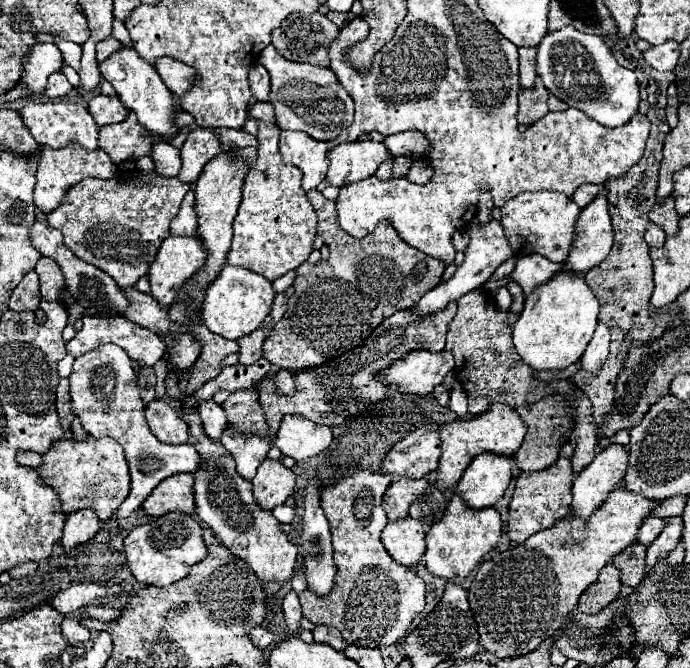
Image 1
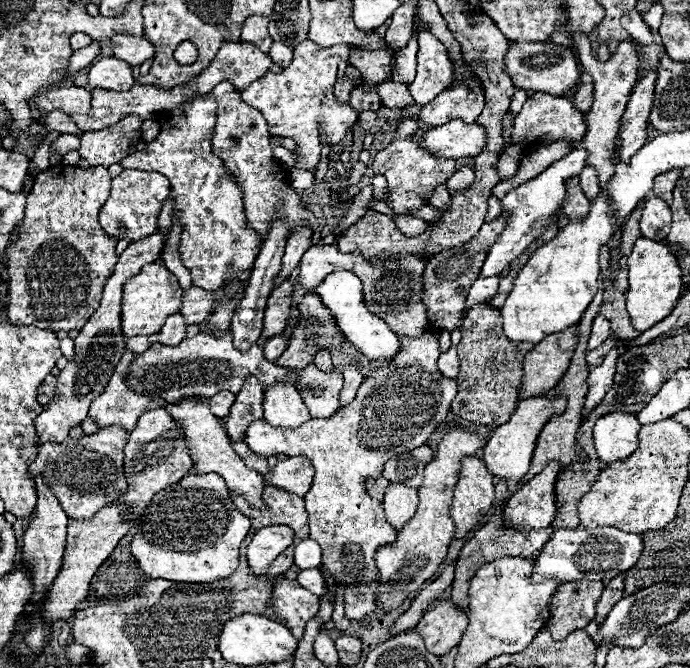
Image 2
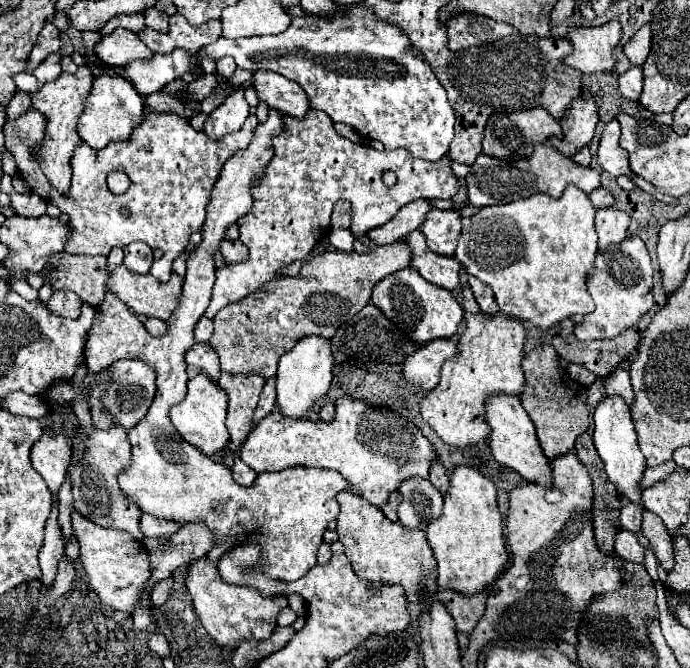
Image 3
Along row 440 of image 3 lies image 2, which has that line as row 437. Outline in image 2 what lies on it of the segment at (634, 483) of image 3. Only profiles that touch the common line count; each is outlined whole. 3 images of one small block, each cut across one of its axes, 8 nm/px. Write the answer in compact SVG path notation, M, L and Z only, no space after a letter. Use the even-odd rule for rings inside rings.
M612 412L598 418L594 426L594 444L602 464L612 464L616 460L628 458L638 448L640 422L636 414Z

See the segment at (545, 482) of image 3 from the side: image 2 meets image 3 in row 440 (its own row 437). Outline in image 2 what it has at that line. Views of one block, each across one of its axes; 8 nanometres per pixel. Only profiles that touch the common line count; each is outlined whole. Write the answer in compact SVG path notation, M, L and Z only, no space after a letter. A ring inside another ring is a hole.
M542 394L542 396L530 396L530 398L520 400L516 410L512 412L510 420L506 424L498 426L492 432L492 436L488 438L488 442L484 446L484 464L486 464L486 468L494 476L518 482L530 468L534 446L536 446L536 440L538 440L544 424L552 416L564 412L564 408L566 408L566 396L556 396L556 394Z

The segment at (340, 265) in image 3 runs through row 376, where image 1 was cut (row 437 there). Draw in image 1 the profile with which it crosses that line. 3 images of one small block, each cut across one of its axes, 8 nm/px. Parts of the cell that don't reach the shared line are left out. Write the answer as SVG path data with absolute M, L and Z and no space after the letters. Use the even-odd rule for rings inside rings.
M238 390L232 392L230 398L222 404L228 414L228 424L236 428L240 434L260 434L268 442L272 442L264 412L258 404L258 394L254 390Z

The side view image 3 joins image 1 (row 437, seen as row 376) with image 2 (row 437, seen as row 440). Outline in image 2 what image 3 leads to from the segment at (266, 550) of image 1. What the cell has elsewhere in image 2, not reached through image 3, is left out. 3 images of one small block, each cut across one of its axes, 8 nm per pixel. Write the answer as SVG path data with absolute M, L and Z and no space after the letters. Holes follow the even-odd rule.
M188 398L180 404L166 404L166 410L170 412L170 416L182 424L184 432L186 432L186 442L190 446L192 452L192 460L194 460L194 468L196 474L210 474L216 472L226 480L226 486L236 492L236 494L244 494L248 502L252 502L252 506L256 506L258 510L266 510L268 506L262 500L262 490L264 490L264 476L260 476L256 470L250 470L244 466L242 458L234 452L234 448L230 446L230 438L224 432L220 420L210 412L208 408L208 400L196 400L196 398Z

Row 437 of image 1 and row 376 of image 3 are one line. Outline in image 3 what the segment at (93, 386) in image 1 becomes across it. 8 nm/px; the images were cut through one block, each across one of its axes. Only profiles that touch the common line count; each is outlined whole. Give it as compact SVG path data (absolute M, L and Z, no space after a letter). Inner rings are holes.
M118 360L112 366L108 366L108 372L110 372L108 382L100 378L100 372L94 374L94 380L92 380L92 398L88 400L92 424L94 426L120 424L124 426L124 430L132 430L132 426L136 426L140 418L144 418L144 414L148 412L154 400L154 394L156 394L154 370L142 360Z

